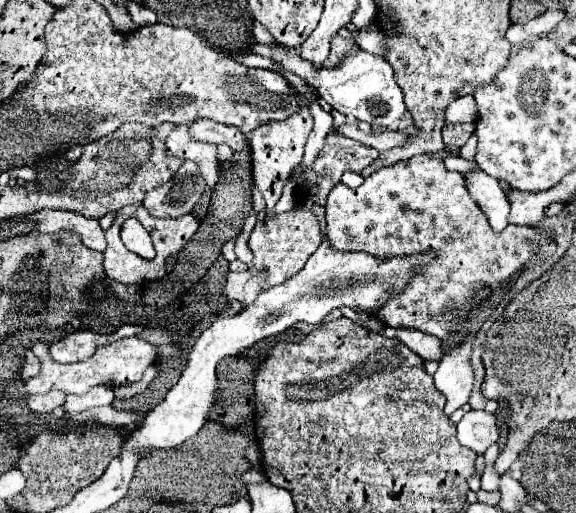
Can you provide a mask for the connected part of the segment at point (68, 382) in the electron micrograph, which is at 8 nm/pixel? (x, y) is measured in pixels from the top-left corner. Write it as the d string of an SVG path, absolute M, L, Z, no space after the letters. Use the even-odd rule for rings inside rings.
M132 336L132 338L122 338L110 346L102 346L96 350L94 356L90 356L84 362L74 362L74 364L58 364L48 356L48 346L46 344L34 344L32 352L40 358L42 362L42 372L36 378L30 378L24 382L24 388L28 394L44 394L50 390L62 390L66 394L82 394L88 392L96 384L106 384L106 386L122 386L130 382L138 382L142 378L142 372L150 366L150 344Z

